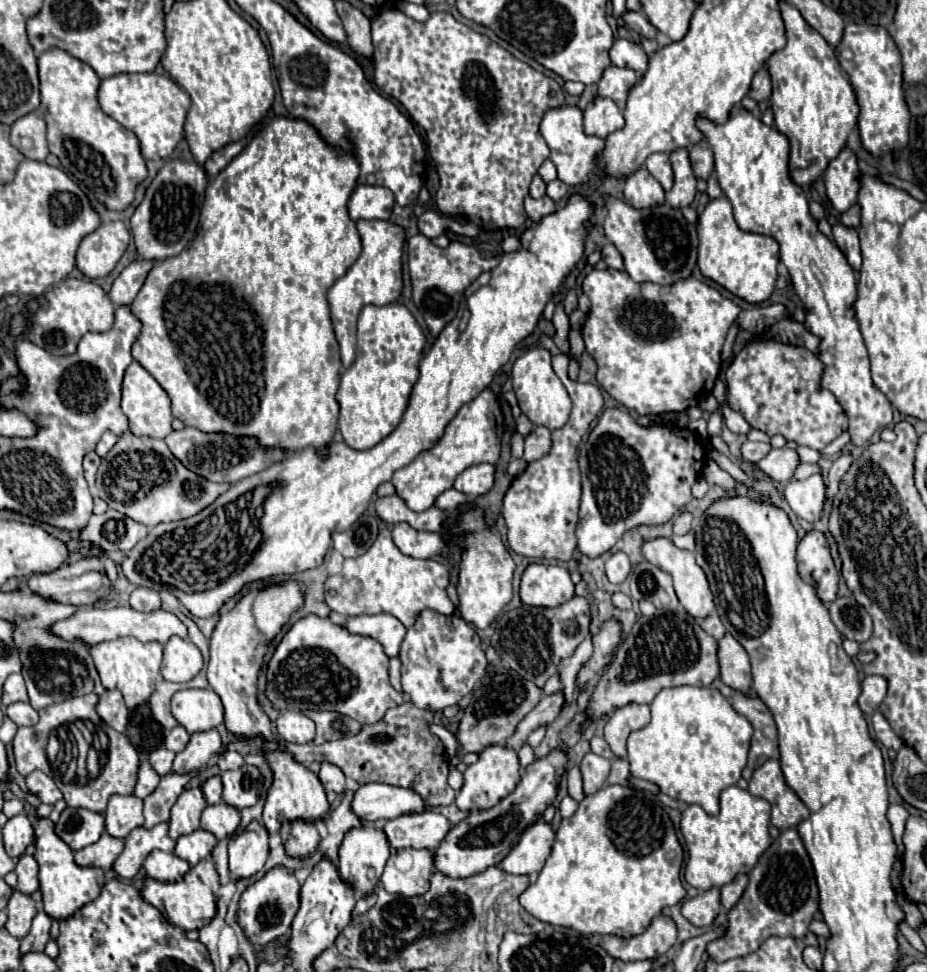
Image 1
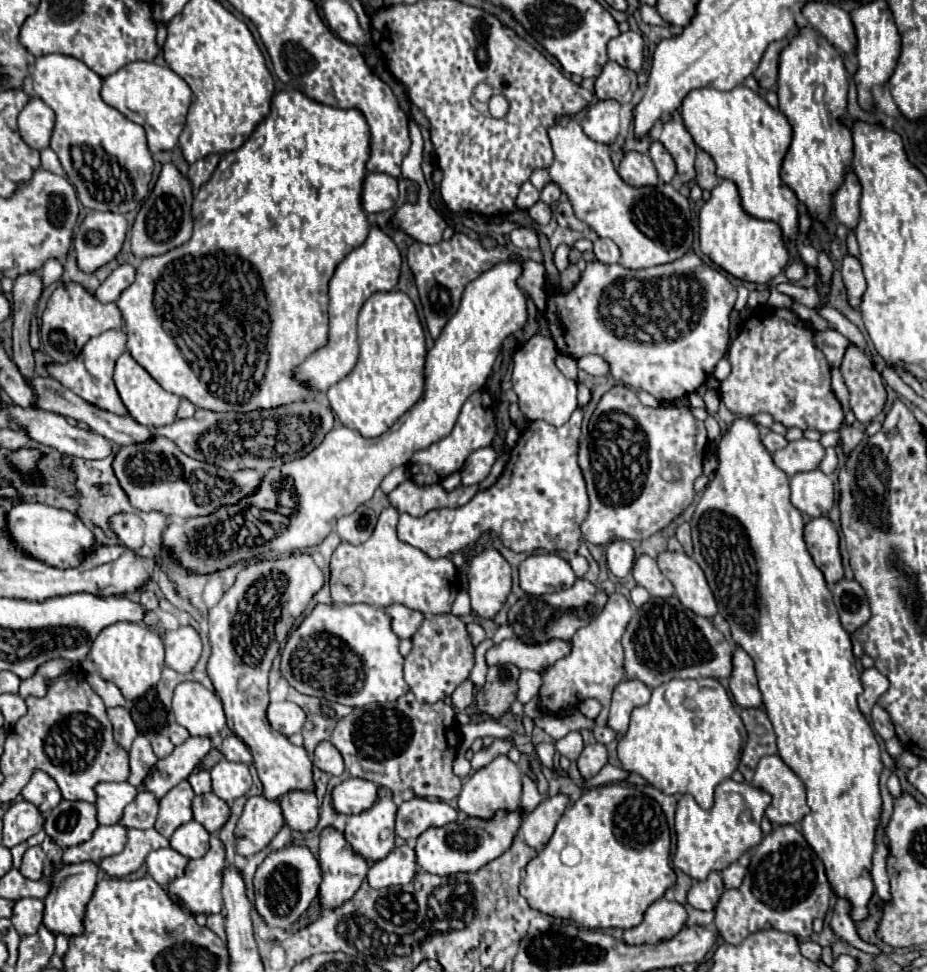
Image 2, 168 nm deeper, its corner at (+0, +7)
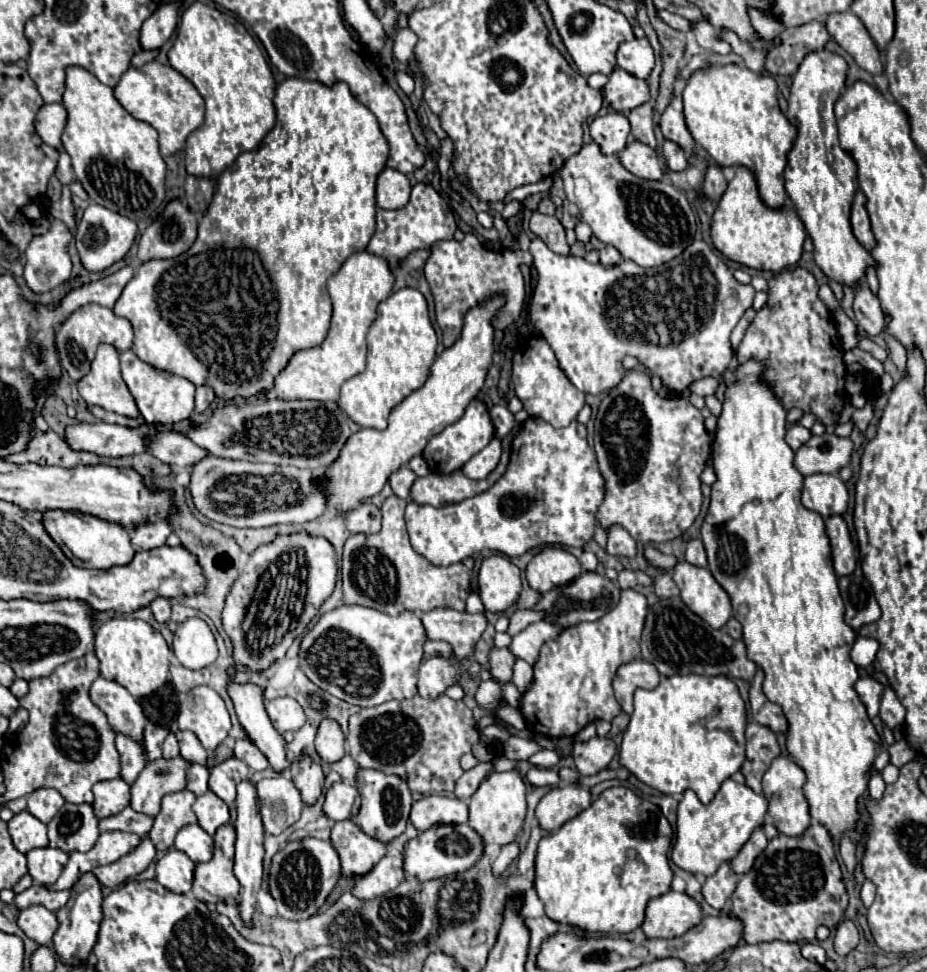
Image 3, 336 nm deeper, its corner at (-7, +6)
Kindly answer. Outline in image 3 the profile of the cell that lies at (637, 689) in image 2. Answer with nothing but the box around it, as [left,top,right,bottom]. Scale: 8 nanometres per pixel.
[613,659,661,713]

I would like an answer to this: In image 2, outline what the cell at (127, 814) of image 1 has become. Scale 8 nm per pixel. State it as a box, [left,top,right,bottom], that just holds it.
[96,782,138,826]

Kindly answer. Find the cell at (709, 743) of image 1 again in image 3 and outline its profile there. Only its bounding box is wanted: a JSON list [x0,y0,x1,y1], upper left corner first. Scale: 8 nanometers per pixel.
[619,673,745,803]

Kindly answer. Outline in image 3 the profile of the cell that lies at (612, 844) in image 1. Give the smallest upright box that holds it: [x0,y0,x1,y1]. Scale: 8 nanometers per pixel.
[535,787,673,935]

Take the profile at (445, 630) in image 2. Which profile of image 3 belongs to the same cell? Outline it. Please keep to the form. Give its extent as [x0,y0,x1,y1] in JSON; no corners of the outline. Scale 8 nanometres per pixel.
[417,659,461,697]

